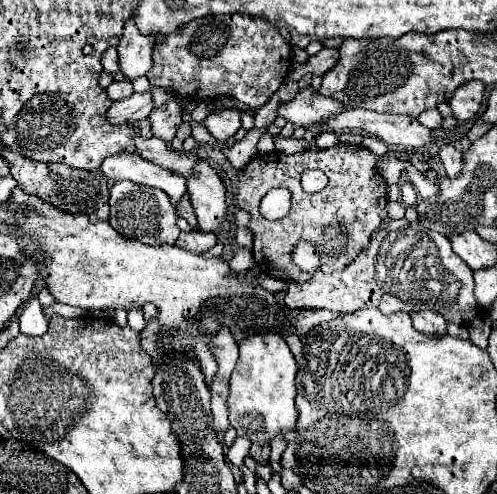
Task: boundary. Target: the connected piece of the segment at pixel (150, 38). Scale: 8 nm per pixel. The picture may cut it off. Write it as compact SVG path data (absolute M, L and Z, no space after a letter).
M131 17L125 23L123 29L123 37L117 45L119 51L119 65L121 65L121 73L131 81L139 75L147 75L147 71L151 69L151 53L153 53L153 45L155 45L155 35L143 35L137 25L135 19Z

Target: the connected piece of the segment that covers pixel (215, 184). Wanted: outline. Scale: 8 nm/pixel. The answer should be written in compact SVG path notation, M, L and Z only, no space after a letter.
M199 161L195 165L195 175L187 179L187 193L197 215L199 229L207 233L215 231L227 211L227 193L217 171L207 161Z

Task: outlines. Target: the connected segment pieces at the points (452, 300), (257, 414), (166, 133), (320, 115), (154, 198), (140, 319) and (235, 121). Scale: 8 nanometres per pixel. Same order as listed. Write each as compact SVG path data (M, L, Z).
M399 219L389 221L389 225L375 233L369 247L341 273L315 273L315 277L307 283L291 283L287 307L329 309L337 313L375 307L383 315L393 315L397 311L435 311L449 323L469 325L481 315L473 287L473 271L453 253L451 241L445 235L429 231L419 223Z
M259 331L239 343L239 361L229 379L229 423L237 435L247 435L251 443L269 443L281 429L293 429L297 363L287 343L275 331Z
M171 97L165 105L153 109L153 113L149 115L149 121L153 125L153 135L171 143L177 127L183 123L181 121L181 107L177 105L175 97Z
M311 87L301 89L293 101L279 107L279 115L297 127L319 125L321 121L337 115L339 111L345 111L345 105L341 105L337 99L323 97Z
M117 181L111 187L109 205L111 205L111 215L109 215L111 227L127 239L139 241L143 245L173 245L177 235L181 233L175 223L177 221L175 209L171 207L167 195L159 189L137 185L133 181Z
M132 309L128 312L127 325L133 330L141 332L145 328L143 312L139 309Z
M221 109L211 113L205 123L203 123L209 133L219 139L219 141L227 141L229 137L233 137L237 133L237 129L241 129L241 111L239 109Z

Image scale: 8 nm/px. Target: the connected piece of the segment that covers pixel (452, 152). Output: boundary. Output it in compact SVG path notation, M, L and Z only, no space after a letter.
M443 145L439 149L439 157L441 157L449 177L461 175L461 171L463 171L463 153L459 153L453 145Z

